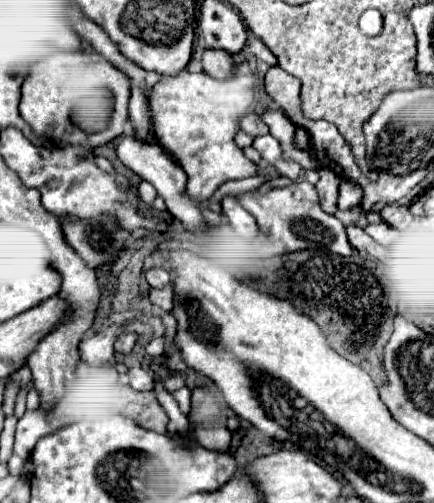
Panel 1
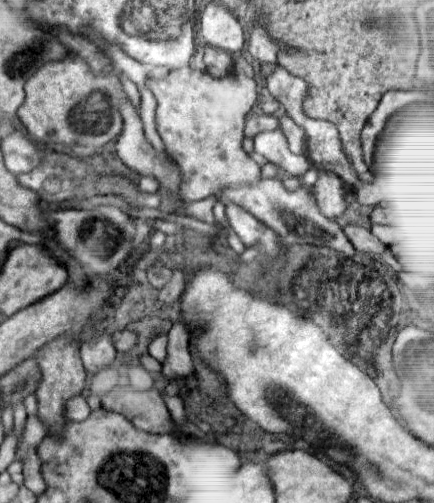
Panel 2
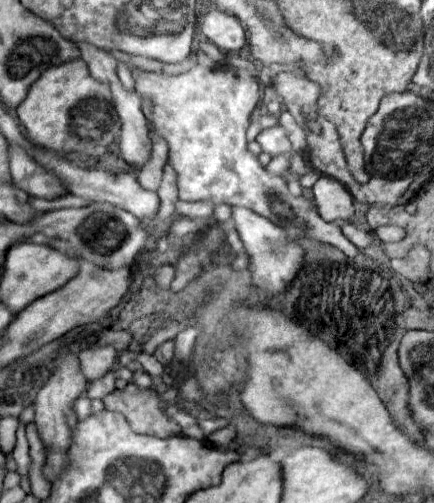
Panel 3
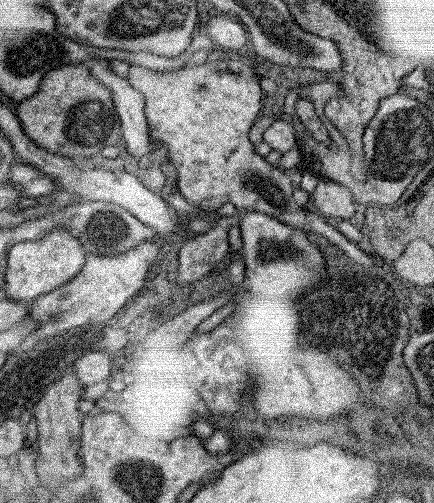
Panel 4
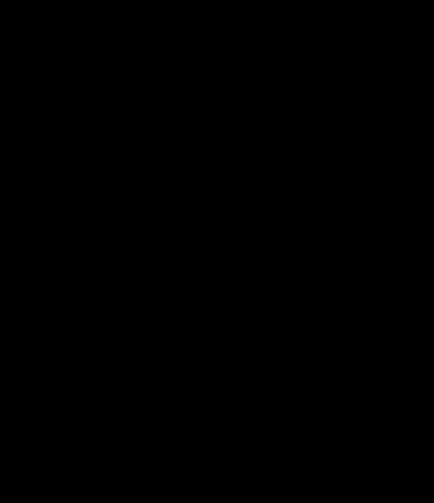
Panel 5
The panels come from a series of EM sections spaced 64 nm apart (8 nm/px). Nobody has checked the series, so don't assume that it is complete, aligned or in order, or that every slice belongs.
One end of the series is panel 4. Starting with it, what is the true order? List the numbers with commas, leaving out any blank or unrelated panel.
4, 3, 2, 1

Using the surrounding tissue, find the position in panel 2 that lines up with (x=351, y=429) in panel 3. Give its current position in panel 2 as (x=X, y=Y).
(x=351, y=429)

